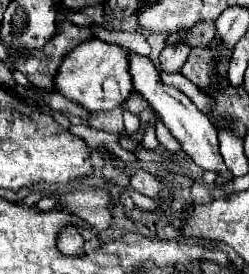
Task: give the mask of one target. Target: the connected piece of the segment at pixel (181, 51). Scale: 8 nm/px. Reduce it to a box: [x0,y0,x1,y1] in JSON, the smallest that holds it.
[160,44,190,74]

